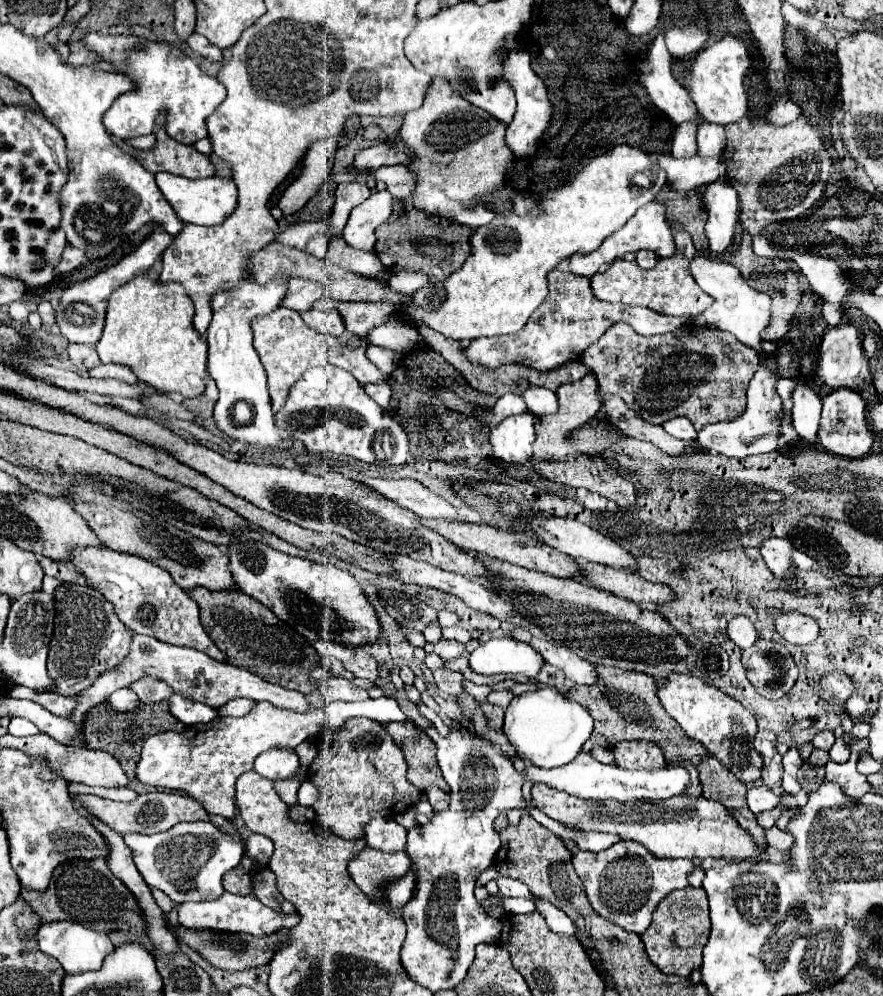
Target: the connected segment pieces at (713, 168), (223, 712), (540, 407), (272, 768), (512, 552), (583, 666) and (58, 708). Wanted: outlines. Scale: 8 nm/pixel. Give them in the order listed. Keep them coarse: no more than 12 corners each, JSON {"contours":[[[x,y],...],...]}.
{"contours":[[[651,154],[675,190],[695,190],[727,172],[719,156]],[[235,698],[221,706],[219,716],[245,716],[253,700]],[[529,388],[525,398],[531,414],[551,414],[559,408],[557,394]],[[269,750],[253,770],[269,780],[289,780],[299,770],[291,750]],[[427,520],[465,550],[575,580],[577,560],[529,534]],[[547,640],[529,642],[573,684],[597,682],[595,664]],[[23,686],[9,690],[11,698],[29,698],[51,714],[71,716],[75,696],[35,692]]]}

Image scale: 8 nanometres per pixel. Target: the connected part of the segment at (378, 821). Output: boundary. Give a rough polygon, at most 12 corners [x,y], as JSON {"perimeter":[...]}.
{"perimeter":[[373,818],[369,848],[405,850],[407,830],[391,818]]}

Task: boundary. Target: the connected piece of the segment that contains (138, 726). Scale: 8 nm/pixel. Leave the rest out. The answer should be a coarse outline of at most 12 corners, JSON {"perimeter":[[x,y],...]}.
{"perimeter":[[167,702],[115,714],[91,708],[83,732],[91,748],[123,764],[129,788],[139,784],[135,764],[149,736],[185,732]]}

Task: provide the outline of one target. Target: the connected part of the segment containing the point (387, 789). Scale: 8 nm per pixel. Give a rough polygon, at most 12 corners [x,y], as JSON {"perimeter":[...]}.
{"perimeter":[[347,720],[307,772],[317,820],[363,838],[421,790],[379,722]]}

